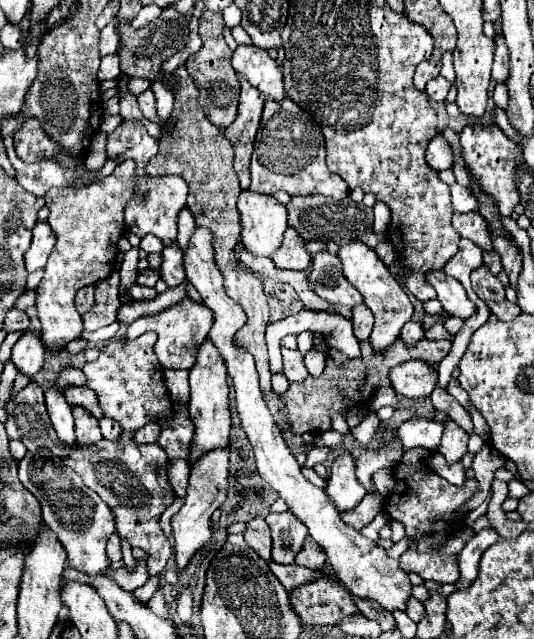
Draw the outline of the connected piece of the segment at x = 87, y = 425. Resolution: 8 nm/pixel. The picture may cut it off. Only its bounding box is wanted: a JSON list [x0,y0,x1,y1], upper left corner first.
[73,407,103,445]

